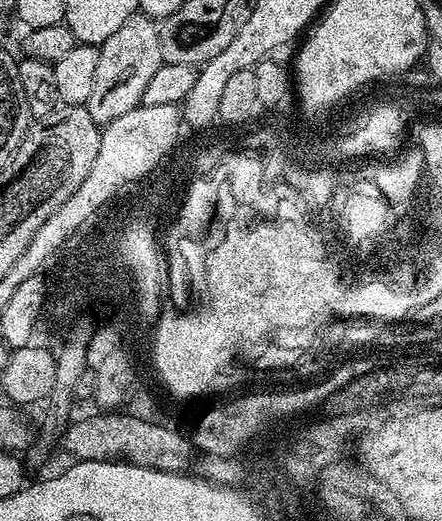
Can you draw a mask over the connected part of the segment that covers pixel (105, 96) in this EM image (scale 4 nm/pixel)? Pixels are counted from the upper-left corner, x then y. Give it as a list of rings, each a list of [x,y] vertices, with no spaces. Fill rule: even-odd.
[[[136,16],[125,20],[125,24],[99,47],[97,77],[93,79],[93,92],[86,105],[95,122],[106,124],[117,120],[117,116],[125,116],[125,112],[142,103],[150,78],[164,63],[159,31],[160,27],[152,19]]]

